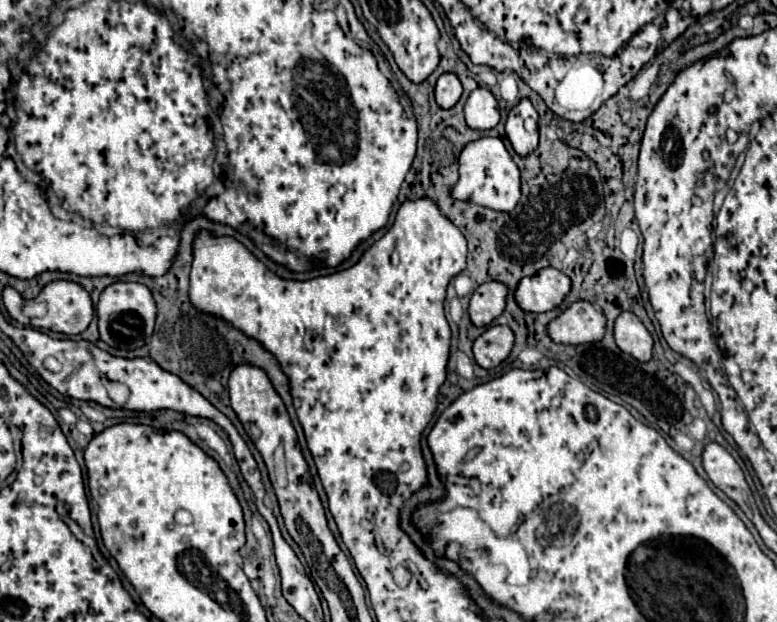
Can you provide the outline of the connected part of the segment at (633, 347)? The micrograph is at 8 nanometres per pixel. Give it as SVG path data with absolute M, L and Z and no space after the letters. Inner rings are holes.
M620 313L614 323L614 339L616 345L636 361L646 363L652 359L652 335L634 313Z

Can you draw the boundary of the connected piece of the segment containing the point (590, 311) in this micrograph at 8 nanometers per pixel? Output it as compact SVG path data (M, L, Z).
M588 301L572 303L548 325L548 335L556 343L584 345L596 343L606 333L606 317Z

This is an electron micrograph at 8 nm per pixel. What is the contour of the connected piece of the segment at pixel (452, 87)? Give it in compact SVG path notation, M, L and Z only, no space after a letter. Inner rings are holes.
M444 73L440 75L436 83L436 103L444 109L450 109L452 105L458 103L462 95L462 83L454 73Z

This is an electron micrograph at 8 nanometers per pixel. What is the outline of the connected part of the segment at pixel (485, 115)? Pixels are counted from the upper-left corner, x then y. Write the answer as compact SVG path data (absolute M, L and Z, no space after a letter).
M480 87L480 89L472 91L464 105L464 115L466 115L466 123L472 129L488 131L488 129L496 127L500 121L500 113L498 113L498 103L496 103L494 95L490 93L490 89Z

